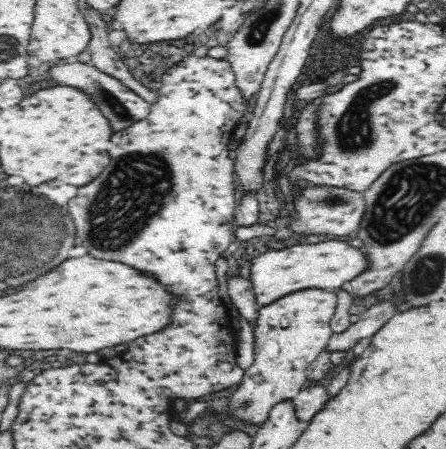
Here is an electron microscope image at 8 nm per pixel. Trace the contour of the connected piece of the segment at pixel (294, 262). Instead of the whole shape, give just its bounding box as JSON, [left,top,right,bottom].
[251,238,368,306]

